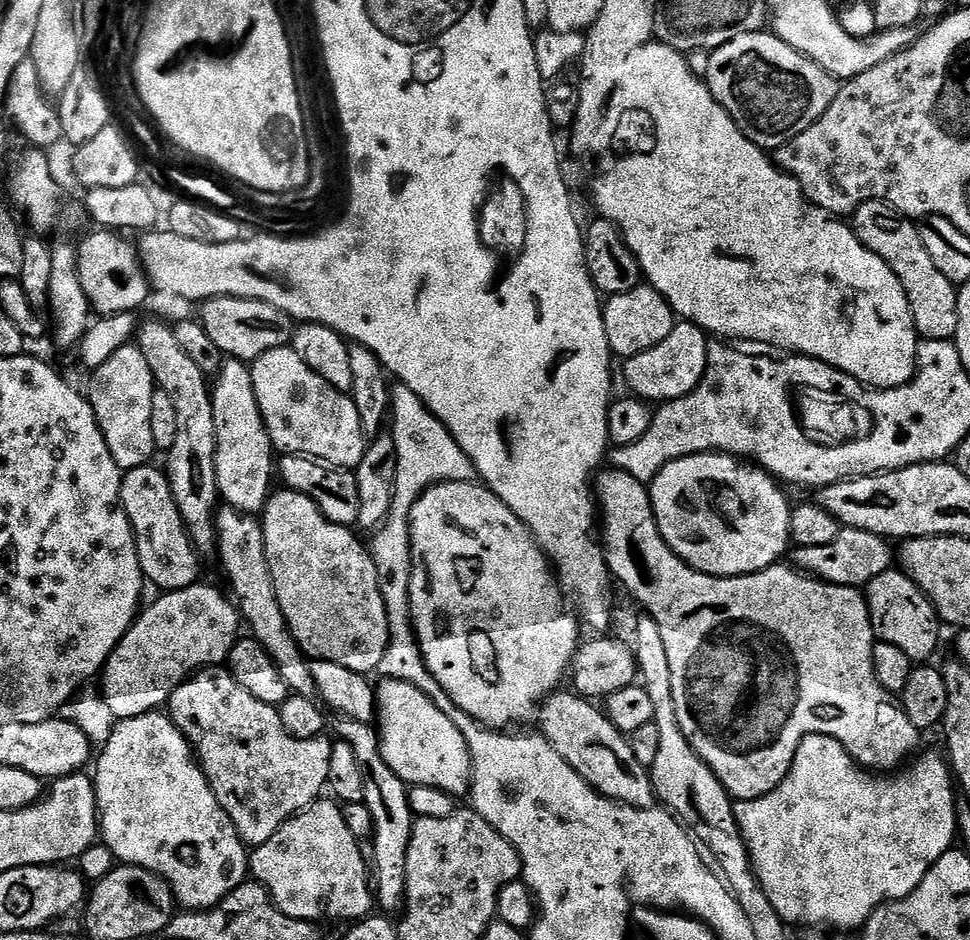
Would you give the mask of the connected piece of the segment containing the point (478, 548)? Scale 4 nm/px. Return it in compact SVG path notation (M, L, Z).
M472 480L436 484L432 488L427 488L412 507L408 525L412 539L412 573L410 574L412 627L416 629L416 641L420 643L420 653L424 655L424 664L430 670L430 674L466 716L486 728L504 730L509 727L508 723L511 720L528 720L531 716L533 719L540 705L563 685L560 684L563 680L565 683L570 665L576 658L576 650L582 643L581 625L577 617L571 611L564 612L566 596L548 555L540 548L540 543L524 524L524 520L518 518L518 514L514 514L514 510L510 510L510 506L502 502L502 498L494 495L483 483Z

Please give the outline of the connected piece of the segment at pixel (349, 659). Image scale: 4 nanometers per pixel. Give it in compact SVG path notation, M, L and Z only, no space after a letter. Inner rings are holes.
M286 487L273 491L268 497L262 513L262 527L266 562L278 594L278 606L282 606L288 629L300 651L312 660L334 662L346 666L346 670L375 673L388 649L388 619L382 590L378 590L378 570L365 541L363 544L351 527L327 520L306 494Z

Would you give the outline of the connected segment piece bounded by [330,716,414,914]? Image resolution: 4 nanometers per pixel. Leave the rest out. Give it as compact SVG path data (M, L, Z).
M340 716L331 721L339 739L348 743L350 750L354 750L354 758L358 758L358 766L362 770L364 782L364 805L370 810L372 830L374 835L370 843L374 848L376 868L374 871L374 900L379 911L384 914L399 913L404 906L406 894L406 854L412 837L414 817L408 801L408 788L383 761L380 749L380 733L372 724L358 722L354 718Z

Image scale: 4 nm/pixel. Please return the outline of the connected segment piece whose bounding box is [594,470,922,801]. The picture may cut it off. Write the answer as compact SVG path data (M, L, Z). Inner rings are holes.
M604 470L595 477L594 495L598 505L598 516L602 521L602 547L604 561L613 577L644 607L643 611L658 622L658 630L662 630L662 642L666 645L666 659L670 662L670 679L674 685L674 710L678 710L678 726L682 726L682 734L694 746L696 753L710 766L710 770L722 782L722 786L733 801L753 800L759 796L770 794L786 778L790 766L794 762L794 754L802 742L810 734L822 734L842 742L842 746L852 755L852 759L865 770L884 770L880 768L896 768L920 744L921 729L906 718L903 707L894 701L893 693L888 692L878 682L872 646L874 629L872 615L868 612L868 601L855 588L843 588L837 584L825 584L795 567L783 568L777 562L771 568L761 572L753 572L750 576L708 576L692 568L662 538L660 527L654 514L652 494L649 485L638 478L630 478L630 474L619 470Z

